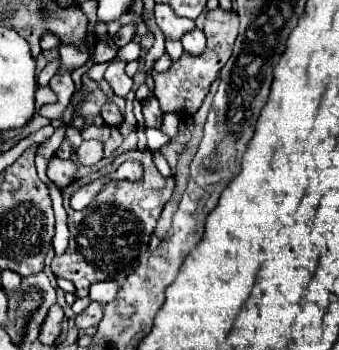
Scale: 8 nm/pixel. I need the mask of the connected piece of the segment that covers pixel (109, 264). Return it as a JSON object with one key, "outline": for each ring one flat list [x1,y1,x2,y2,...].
{"outline":[[142,152,144,176,138,182,110,180,88,208,76,212,70,208,70,196,78,188,78,182,70,184,64,196,64,208,68,212,70,242,62,256,54,256,50,268,54,276,66,278,76,286,76,296,88,296,88,288,100,280,124,280,136,266,140,256,148,250,150,236,156,228,156,220,174,192,174,178,158,174,150,160,150,152]]}

